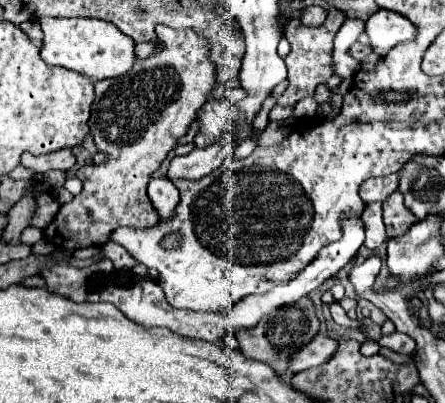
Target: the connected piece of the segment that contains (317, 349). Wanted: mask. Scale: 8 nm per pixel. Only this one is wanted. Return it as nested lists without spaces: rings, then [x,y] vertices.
[[[315,335],[307,345],[303,345],[299,351],[295,351],[291,355],[289,371],[299,373],[303,369],[323,365],[327,359],[331,359],[335,349],[337,349],[337,341],[335,339],[323,337],[323,335]]]

